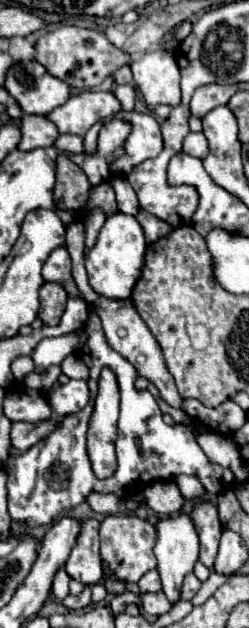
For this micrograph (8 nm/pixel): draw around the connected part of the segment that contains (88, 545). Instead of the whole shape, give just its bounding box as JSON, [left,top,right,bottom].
[65,520,103,586]

